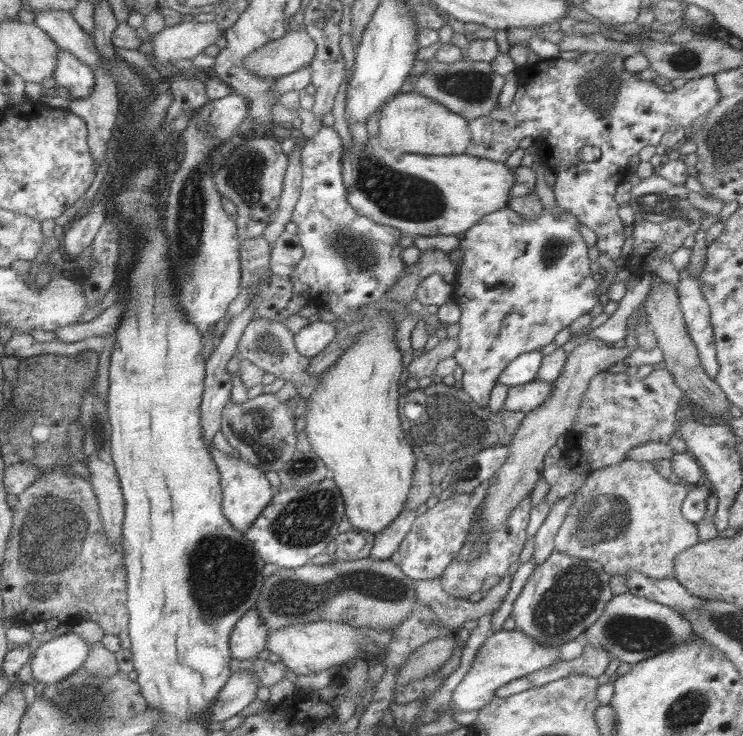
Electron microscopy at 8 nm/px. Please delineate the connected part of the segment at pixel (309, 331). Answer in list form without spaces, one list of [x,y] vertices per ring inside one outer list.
[[[314,321],[297,334],[297,346],[304,356],[313,359],[321,355],[334,342],[338,333],[338,328],[332,322]]]

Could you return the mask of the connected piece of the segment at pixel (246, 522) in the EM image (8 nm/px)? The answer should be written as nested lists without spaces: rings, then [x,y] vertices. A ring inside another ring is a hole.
[[[215,440],[210,445],[210,449],[213,449],[215,462],[222,474],[222,483],[226,496],[226,516],[229,517],[236,529],[246,533],[254,527],[254,524],[257,524],[257,521],[265,514],[265,510],[270,507],[270,504],[274,503],[278,490],[272,486],[272,482],[268,480],[268,476],[262,468],[247,464],[241,459],[227,456],[221,449],[217,448]]]

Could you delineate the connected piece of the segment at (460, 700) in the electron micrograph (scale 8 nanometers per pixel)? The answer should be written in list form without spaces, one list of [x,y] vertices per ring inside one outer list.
[[[518,629],[496,631],[488,637],[478,649],[474,657],[474,666],[466,675],[462,684],[454,692],[450,707],[444,711],[445,714],[457,716],[458,712],[477,712],[494,698],[494,692],[504,684],[512,683],[513,680],[521,679],[523,676],[533,674],[544,667],[554,665],[562,661],[560,646],[540,646],[530,636]]]

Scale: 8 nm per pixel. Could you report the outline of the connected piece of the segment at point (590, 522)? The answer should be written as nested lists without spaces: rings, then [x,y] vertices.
[[[624,460],[596,470],[577,491],[554,541],[554,550],[574,558],[595,561],[610,576],[639,573],[657,580],[675,576],[674,560],[680,552],[699,543],[697,524],[683,518],[681,509],[692,485],[680,485],[663,478],[653,462]]]

